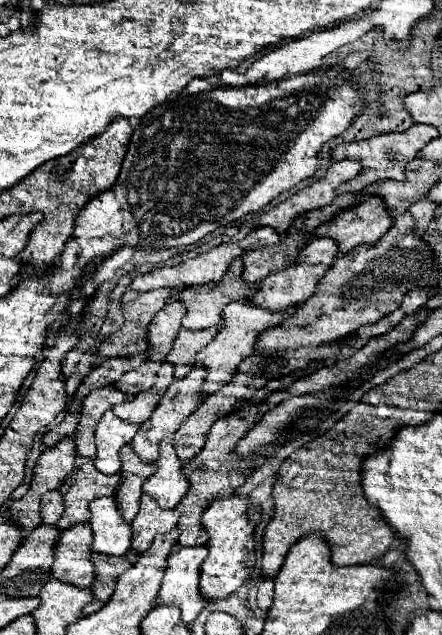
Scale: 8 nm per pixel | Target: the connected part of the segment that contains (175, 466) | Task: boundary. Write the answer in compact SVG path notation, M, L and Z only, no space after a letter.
M163 441L159 447L157 471L143 483L143 493L151 495L161 509L173 509L187 493L187 479L181 471L181 463L175 455L173 443Z

